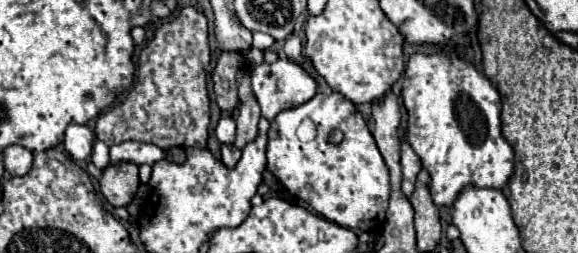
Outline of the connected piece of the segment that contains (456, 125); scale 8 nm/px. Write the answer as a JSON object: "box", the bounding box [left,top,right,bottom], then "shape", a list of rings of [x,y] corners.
{"box":[402,52,514,206],"shape":[[[436,52],[436,54],[430,54],[430,56],[424,56],[424,54],[412,54],[408,64],[406,64],[406,72],[404,72],[404,78],[402,78],[402,104],[404,108],[408,110],[408,142],[410,146],[414,148],[414,152],[418,154],[418,158],[422,160],[422,168],[426,168],[430,172],[430,194],[432,194],[432,200],[436,206],[452,206],[454,200],[458,198],[458,194],[466,188],[466,186],[474,186],[474,188],[496,188],[496,190],[504,190],[506,184],[510,182],[512,174],[514,174],[514,154],[512,154],[512,148],[508,146],[508,142],[504,142],[504,136],[500,132],[500,94],[498,90],[492,86],[492,82],[480,74],[474,66],[470,66],[466,60],[460,60],[456,52]]]}

